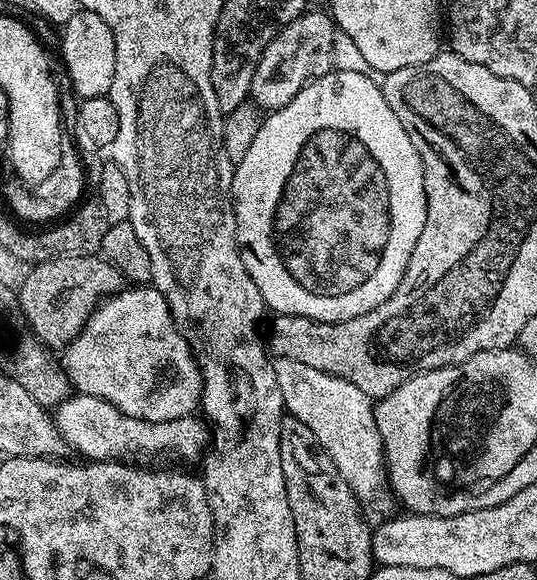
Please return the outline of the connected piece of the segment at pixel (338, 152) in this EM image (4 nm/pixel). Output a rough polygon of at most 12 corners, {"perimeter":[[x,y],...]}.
{"perimeter":[[337,69],[234,168],[271,312],[388,301],[424,168],[374,79]]}

